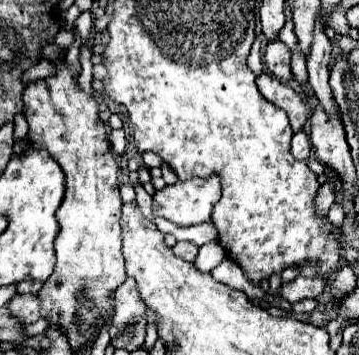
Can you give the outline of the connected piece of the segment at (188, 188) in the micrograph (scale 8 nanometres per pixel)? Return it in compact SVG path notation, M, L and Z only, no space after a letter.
M213 173L205 179L193 177L187 181L177 181L173 185L163 187L161 191L157 191L153 195L153 211L157 215L173 221L175 225L197 225L197 223L211 219L211 209L219 201L219 197L221 197L221 181L219 181L217 173Z

